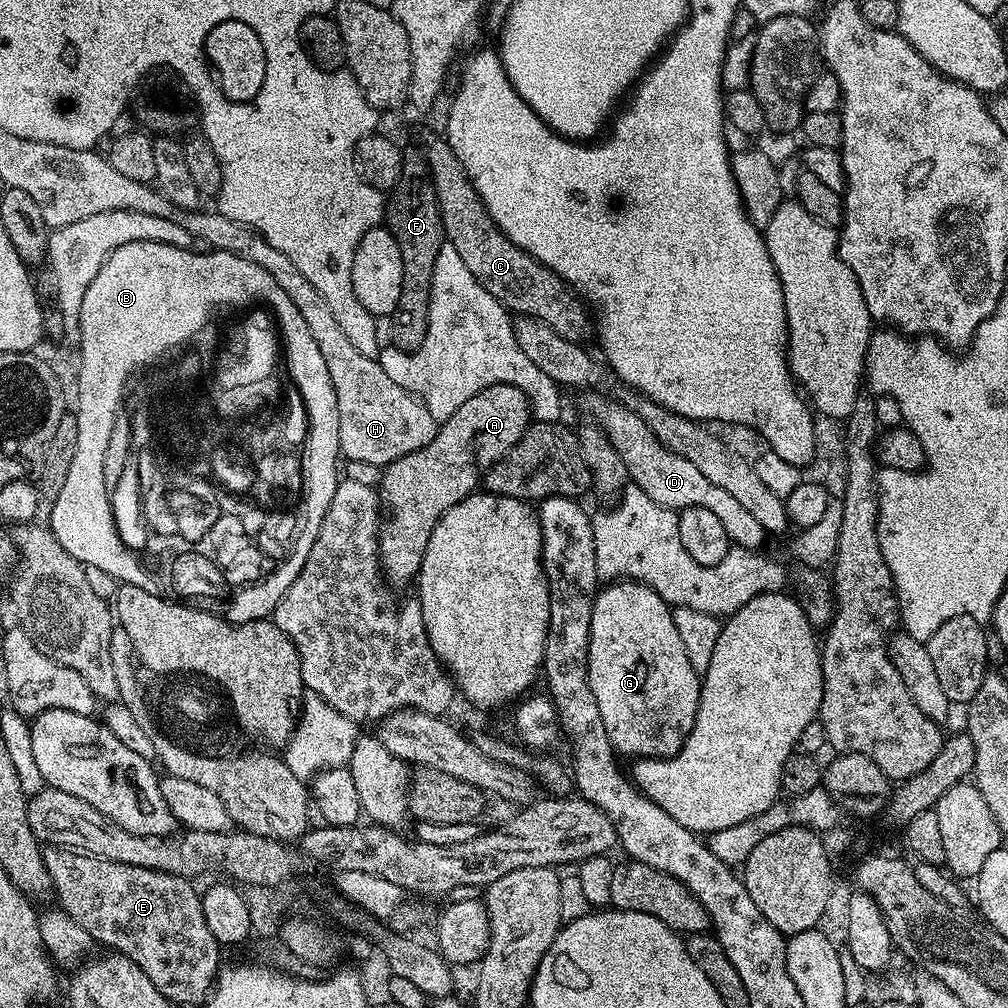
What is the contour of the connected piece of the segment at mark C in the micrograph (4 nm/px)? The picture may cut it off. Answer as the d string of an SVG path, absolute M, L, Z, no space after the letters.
M440 134L433 135L431 139L433 140L426 144L426 159L428 171L432 174L436 201L440 204L444 235L447 243L452 244L454 250L458 250L462 262L466 262L470 274L474 274L474 278L478 278L480 285L490 294L494 294L496 301L503 304L509 313L515 314L517 317L537 319L538 322L550 326L550 329L556 331L562 338L579 342L586 341L588 324L590 328L590 312L585 301L564 283L561 276L551 272L547 266L534 259L526 250L514 246L514 242L510 242L510 238L506 238L506 234L502 234L502 230L496 225L494 218L490 218L478 190L472 188L472 179L466 174L462 162L458 162L458 154L454 154L447 139Z

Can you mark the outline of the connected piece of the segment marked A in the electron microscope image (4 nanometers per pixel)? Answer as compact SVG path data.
M486 386L486 390L474 394L474 398L462 402L452 417L437 427L436 437L422 446L422 450L414 450L386 465L383 469L384 477L378 483L378 491L380 503L386 509L386 519L380 529L380 566L389 585L408 584L411 580L413 583L419 577L420 563L426 554L426 542L430 542L430 534L434 526L438 526L442 514L446 514L450 506L462 502L481 487L484 473L506 454L506 450L510 450L510 446L514 446L514 442L518 442L518 438L522 438L532 419L532 407L518 386Z

